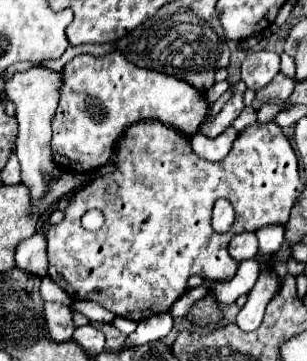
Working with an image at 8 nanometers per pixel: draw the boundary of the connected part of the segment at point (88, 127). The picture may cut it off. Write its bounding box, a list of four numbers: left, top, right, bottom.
[53,51,209,173]

